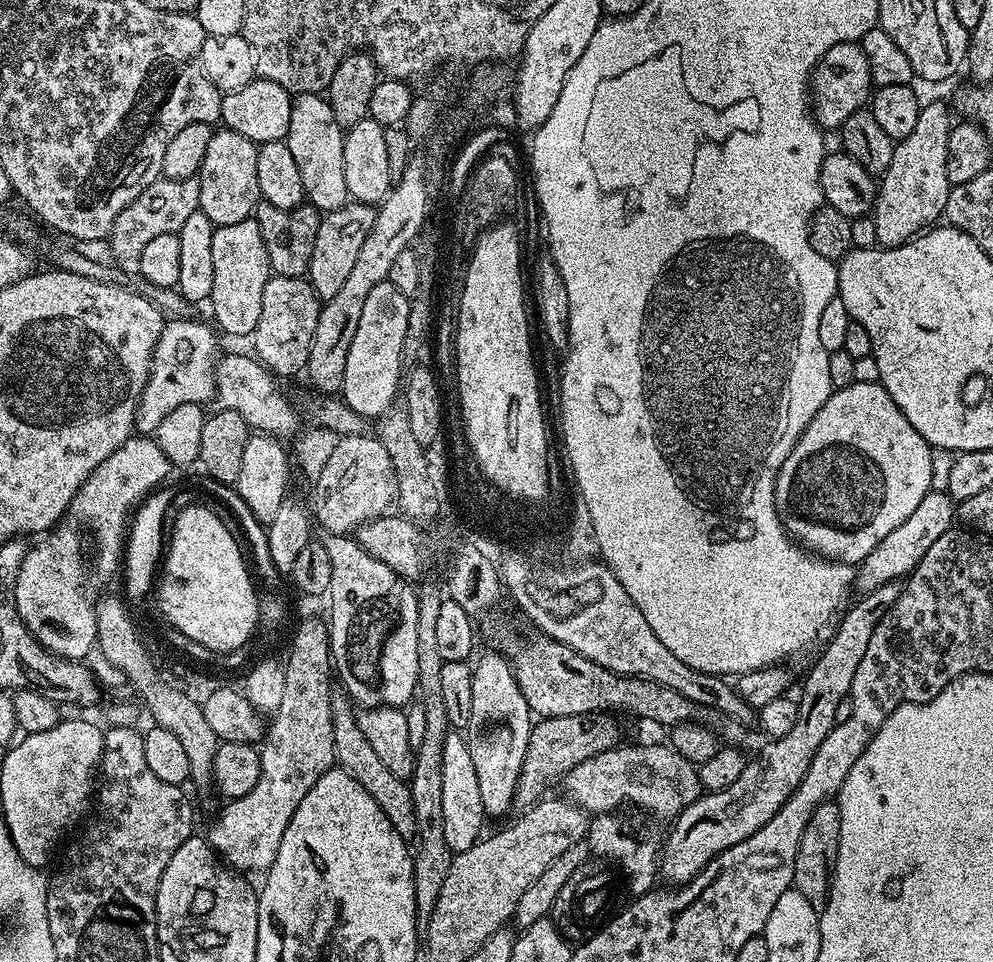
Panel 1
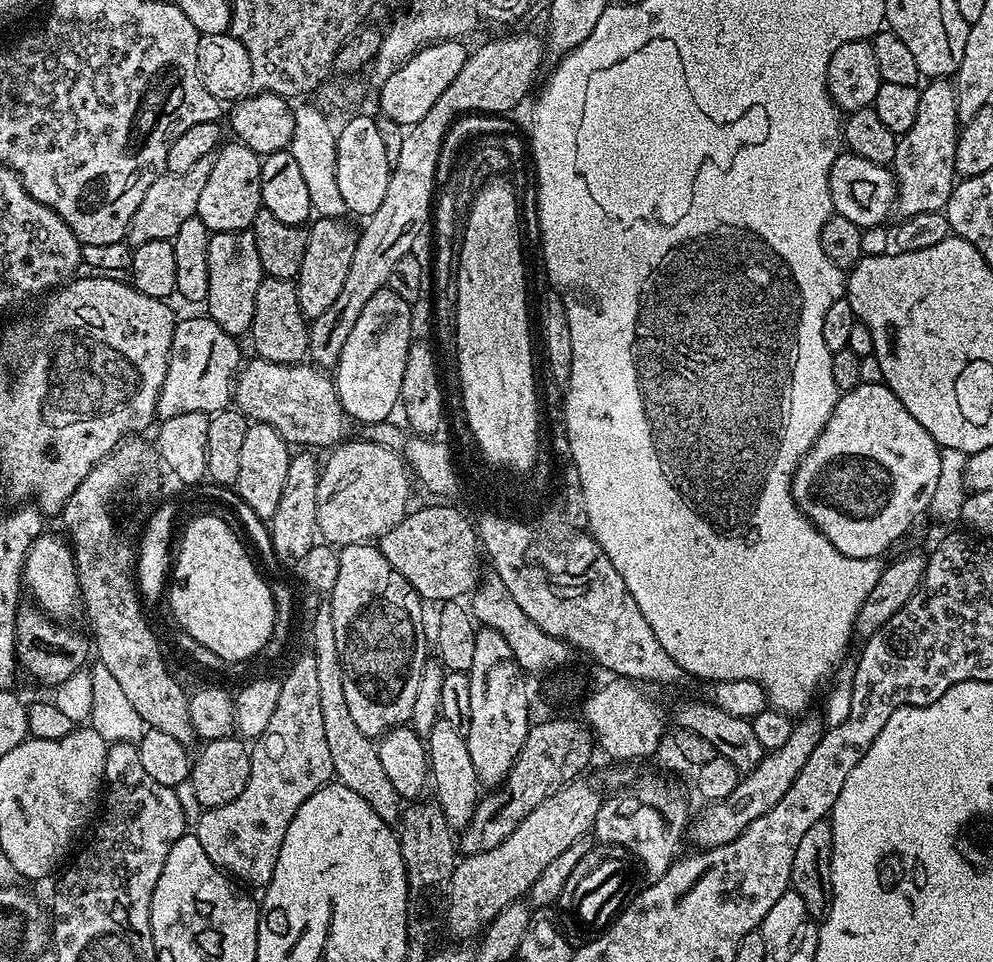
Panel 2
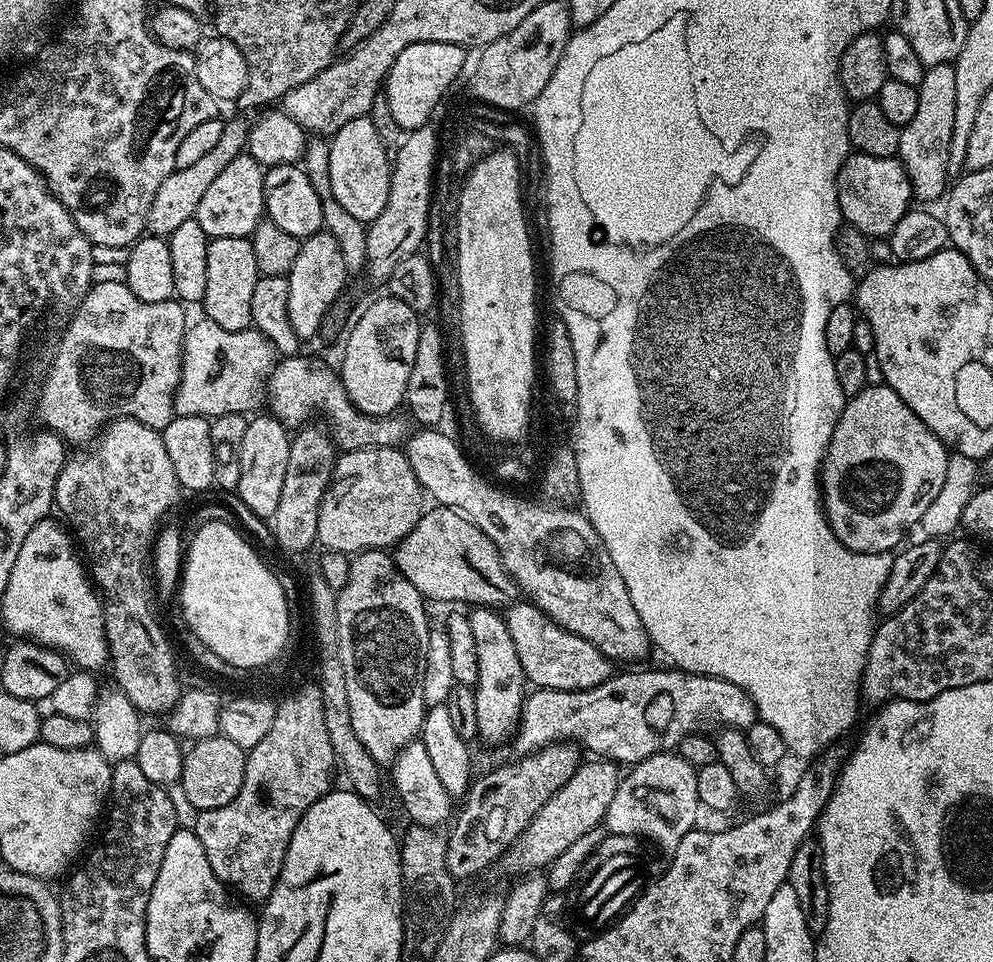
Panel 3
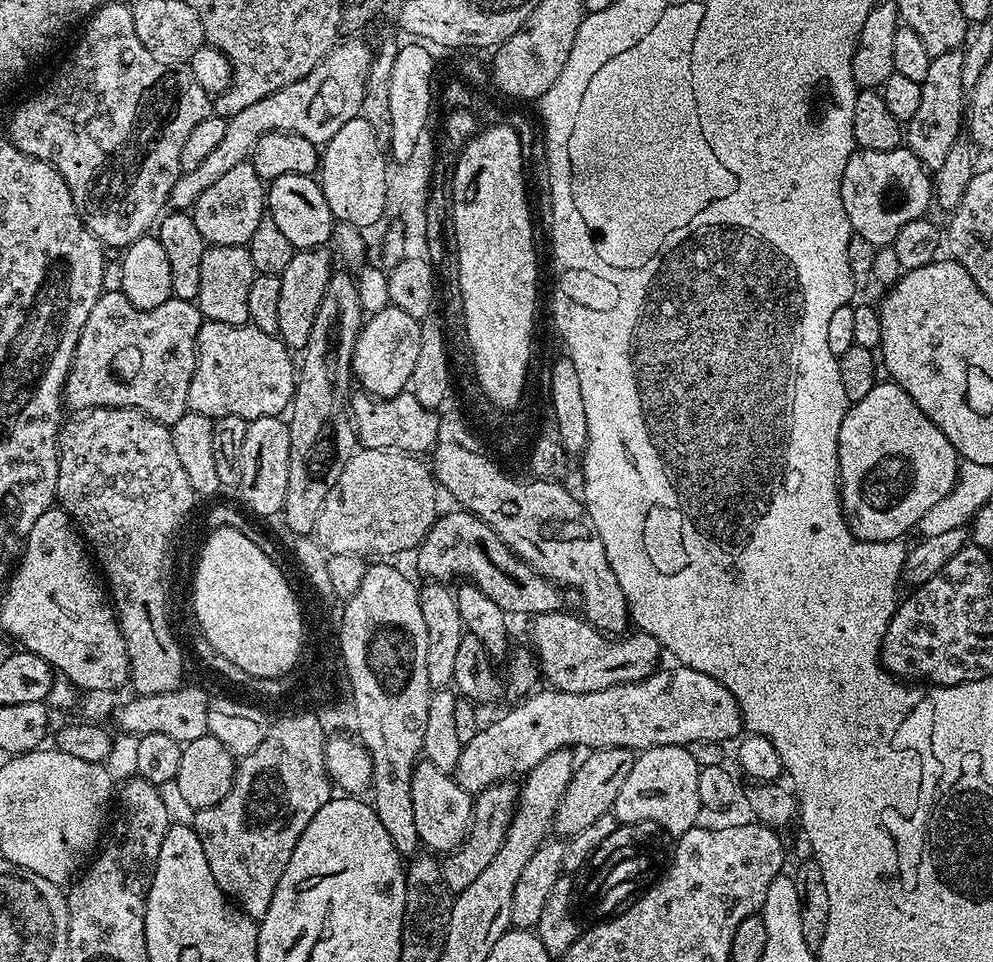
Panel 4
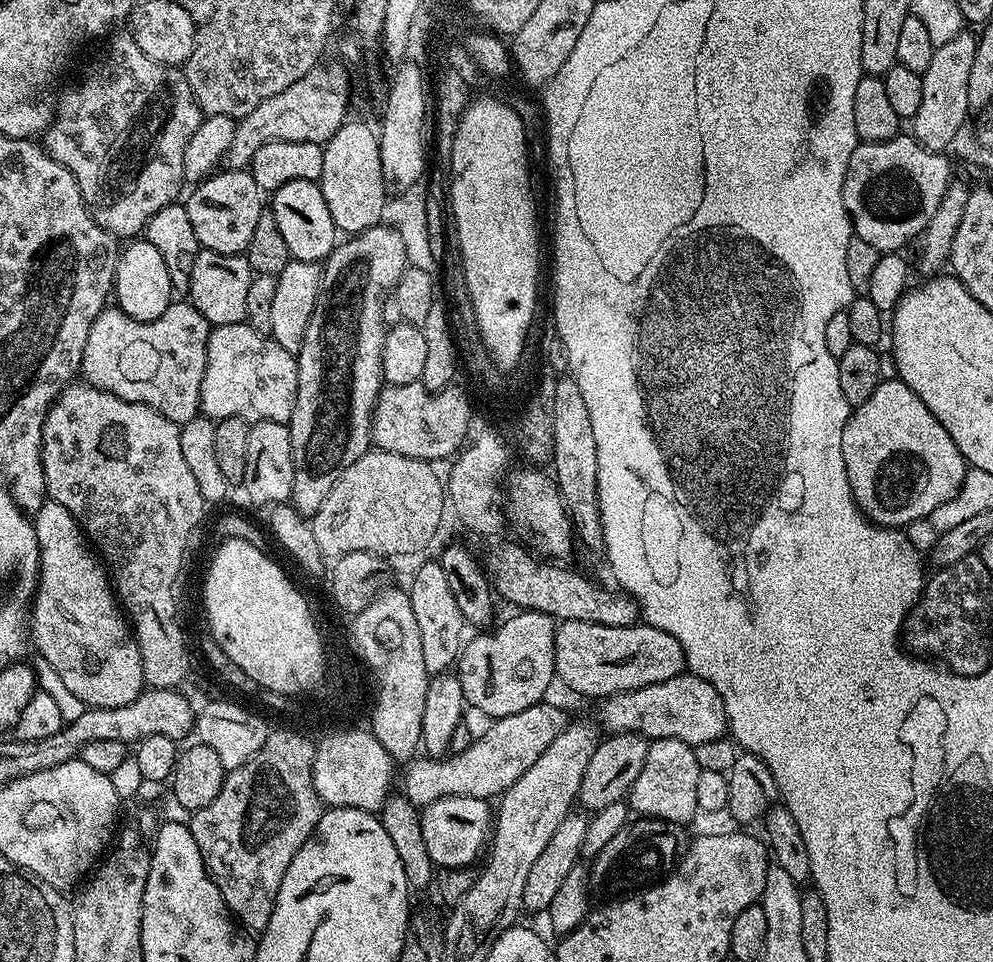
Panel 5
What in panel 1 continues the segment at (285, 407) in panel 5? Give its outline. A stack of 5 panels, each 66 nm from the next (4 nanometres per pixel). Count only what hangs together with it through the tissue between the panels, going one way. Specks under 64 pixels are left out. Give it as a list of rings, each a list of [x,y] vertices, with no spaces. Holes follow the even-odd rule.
[[[169,319],[158,338],[158,346],[154,346],[148,381],[142,390],[136,411],[137,433],[155,433],[158,422],[162,422],[162,418],[166,418],[166,414],[171,414],[177,406],[187,404],[204,406],[207,405],[207,400],[209,403],[215,397],[217,333],[211,327],[208,329],[206,325],[188,319]]]

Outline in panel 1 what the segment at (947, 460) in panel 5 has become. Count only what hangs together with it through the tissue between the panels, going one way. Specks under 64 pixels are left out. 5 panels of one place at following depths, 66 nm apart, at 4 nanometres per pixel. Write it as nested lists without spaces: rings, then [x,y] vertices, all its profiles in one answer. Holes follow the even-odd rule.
[[[863,380],[833,391],[832,395],[828,397],[828,401],[822,406],[822,410],[818,410],[818,414],[814,414],[814,418],[810,418],[810,426],[806,426],[806,430],[798,438],[794,450],[790,450],[786,462],[782,462],[782,470],[776,479],[776,511],[780,513],[780,520],[784,523],[785,532],[792,537],[795,543],[807,548],[809,552],[822,556],[825,560],[838,560],[842,564],[853,566],[859,565],[861,560],[865,560],[870,554],[870,550],[874,550],[874,546],[878,546],[878,542],[882,542],[882,538],[886,538],[886,534],[890,534],[890,530],[898,530],[898,526],[902,526],[902,522],[906,522],[906,518],[910,518],[910,514],[914,514],[918,502],[922,502],[922,498],[926,498],[926,494],[933,491],[931,486],[932,445],[924,441],[922,434],[918,434],[918,430],[914,430],[914,426],[910,426],[910,422],[904,417],[902,410],[898,410],[894,398],[890,398],[890,394],[879,382],[872,381],[871,384],[870,381]]]

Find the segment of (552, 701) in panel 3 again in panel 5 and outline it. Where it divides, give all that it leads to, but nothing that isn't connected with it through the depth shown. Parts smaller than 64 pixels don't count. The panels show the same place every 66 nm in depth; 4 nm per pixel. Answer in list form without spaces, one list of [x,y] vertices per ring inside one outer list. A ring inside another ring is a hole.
[[[681,674],[674,678],[666,678],[666,682],[658,682],[654,686],[639,688],[633,692],[619,692],[616,696],[607,697],[600,708],[599,727],[605,728],[605,733],[615,734],[617,732],[637,732],[639,736],[649,741],[661,740],[662,738],[678,738],[690,745],[698,745],[702,742],[714,742],[725,739],[729,731],[728,714],[718,690],[710,686],[702,678],[691,674]],[[541,702],[518,714],[492,720],[489,728],[481,736],[479,733],[472,745],[461,753],[447,758],[413,759],[405,767],[409,768],[404,772],[403,795],[417,806],[432,804],[443,796],[465,796],[479,800],[499,797],[514,782],[518,782],[518,778],[522,778],[522,774],[526,774],[534,762],[538,762],[541,754],[566,727],[563,710],[548,703]]]

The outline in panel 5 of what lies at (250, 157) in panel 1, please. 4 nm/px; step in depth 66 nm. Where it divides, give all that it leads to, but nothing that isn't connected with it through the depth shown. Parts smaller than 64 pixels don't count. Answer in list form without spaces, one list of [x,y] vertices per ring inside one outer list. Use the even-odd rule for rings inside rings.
[[[242,168],[220,170],[209,175],[207,180],[200,181],[191,191],[187,193],[188,200],[186,196],[186,207],[190,214],[190,222],[194,222],[194,234],[201,248],[209,248],[218,254],[247,253],[250,237],[254,235],[254,226],[258,226],[258,218],[266,210],[266,193],[258,186],[258,182],[254,182],[251,171]]]

